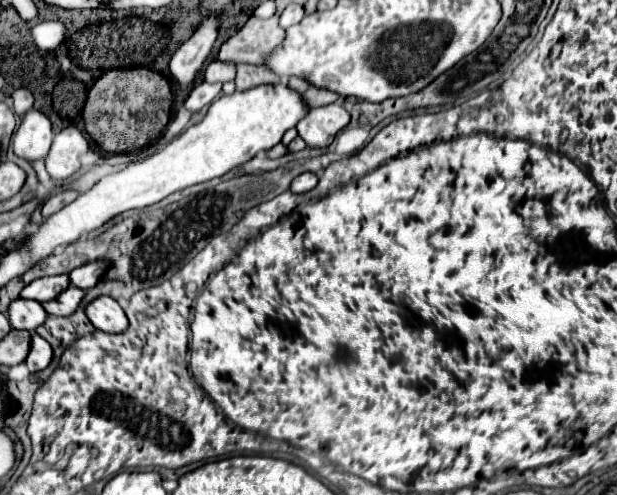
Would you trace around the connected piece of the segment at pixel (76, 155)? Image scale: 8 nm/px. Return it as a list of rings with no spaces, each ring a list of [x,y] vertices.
[[[75,126],[63,128],[45,158],[47,172],[53,180],[65,180],[81,168],[81,156],[89,150],[89,140]]]

